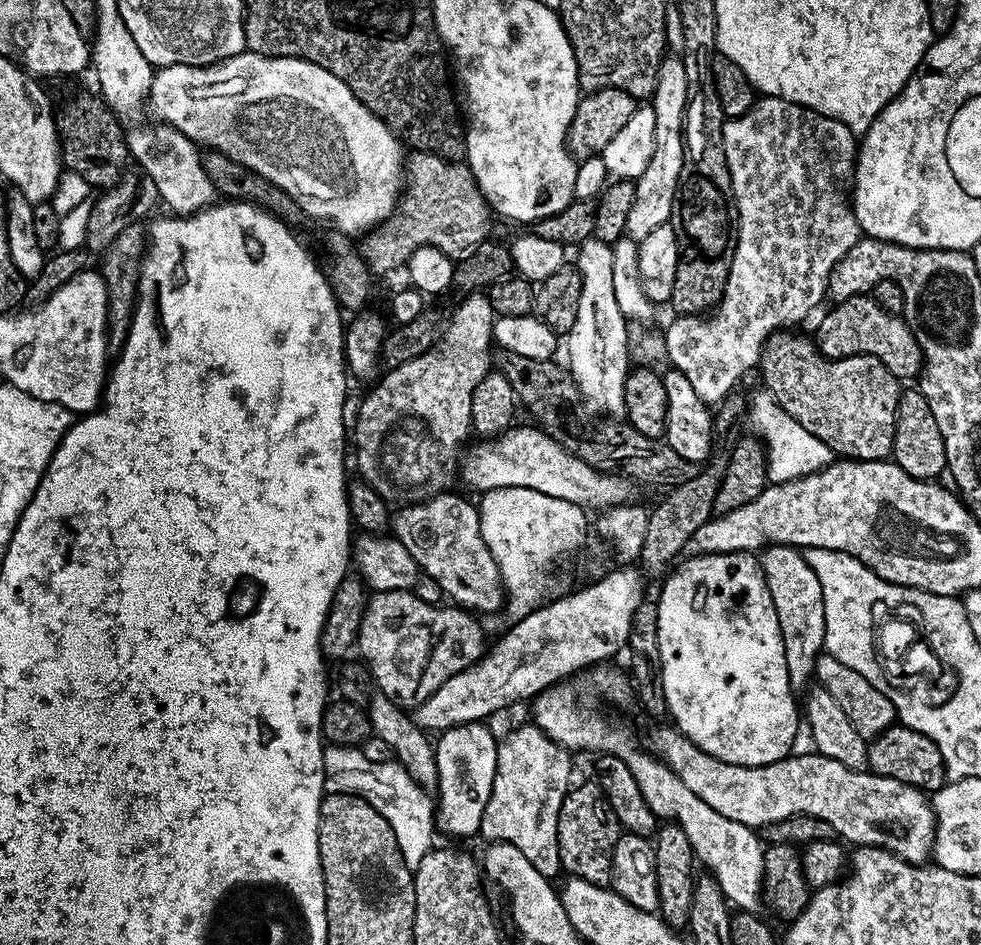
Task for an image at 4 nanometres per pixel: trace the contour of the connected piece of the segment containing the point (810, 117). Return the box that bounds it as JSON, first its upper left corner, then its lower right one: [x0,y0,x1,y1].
[662,96,862,406]

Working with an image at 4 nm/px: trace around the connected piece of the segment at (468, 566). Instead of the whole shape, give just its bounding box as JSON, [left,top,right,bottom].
[390,490,506,613]

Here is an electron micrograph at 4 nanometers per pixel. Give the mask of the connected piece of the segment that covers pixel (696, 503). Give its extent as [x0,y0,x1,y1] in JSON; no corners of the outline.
[639,455,727,577]

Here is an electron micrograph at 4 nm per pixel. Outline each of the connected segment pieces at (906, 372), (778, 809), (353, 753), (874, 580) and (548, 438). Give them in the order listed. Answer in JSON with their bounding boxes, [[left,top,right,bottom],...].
[[814,295,922,382],[648,726,936,866],[324,747,434,870],[803,548,956,670],[458,426,633,510]]

